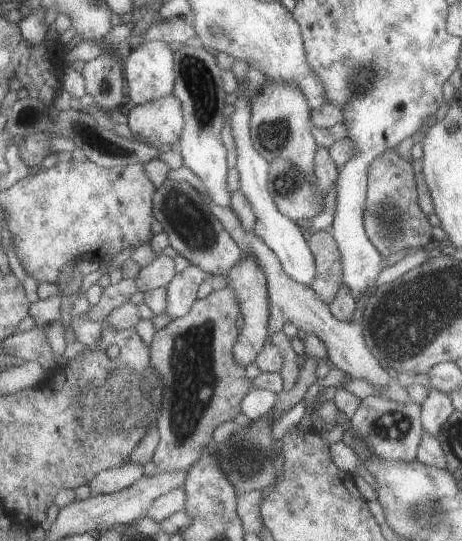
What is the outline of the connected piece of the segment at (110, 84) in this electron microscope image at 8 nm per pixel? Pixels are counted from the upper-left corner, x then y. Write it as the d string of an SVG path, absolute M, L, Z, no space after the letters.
M101 54L85 63L82 71L89 93L94 103L104 111L120 108L124 95L123 63L112 54Z

